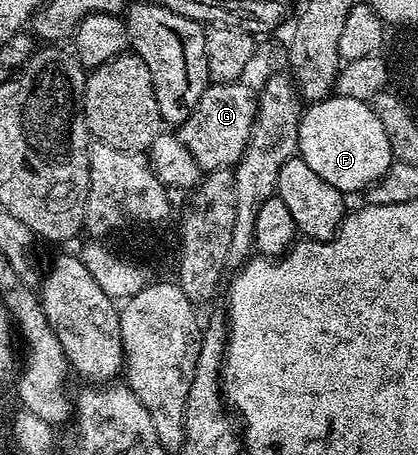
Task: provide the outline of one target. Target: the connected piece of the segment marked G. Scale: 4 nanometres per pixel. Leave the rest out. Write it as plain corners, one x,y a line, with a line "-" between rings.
210,83
203,91
203,99
199,99
195,111
183,124
176,126
175,134
202,171
233,169
240,161
243,151
249,146
249,136
256,114
255,93
252,93
245,83

